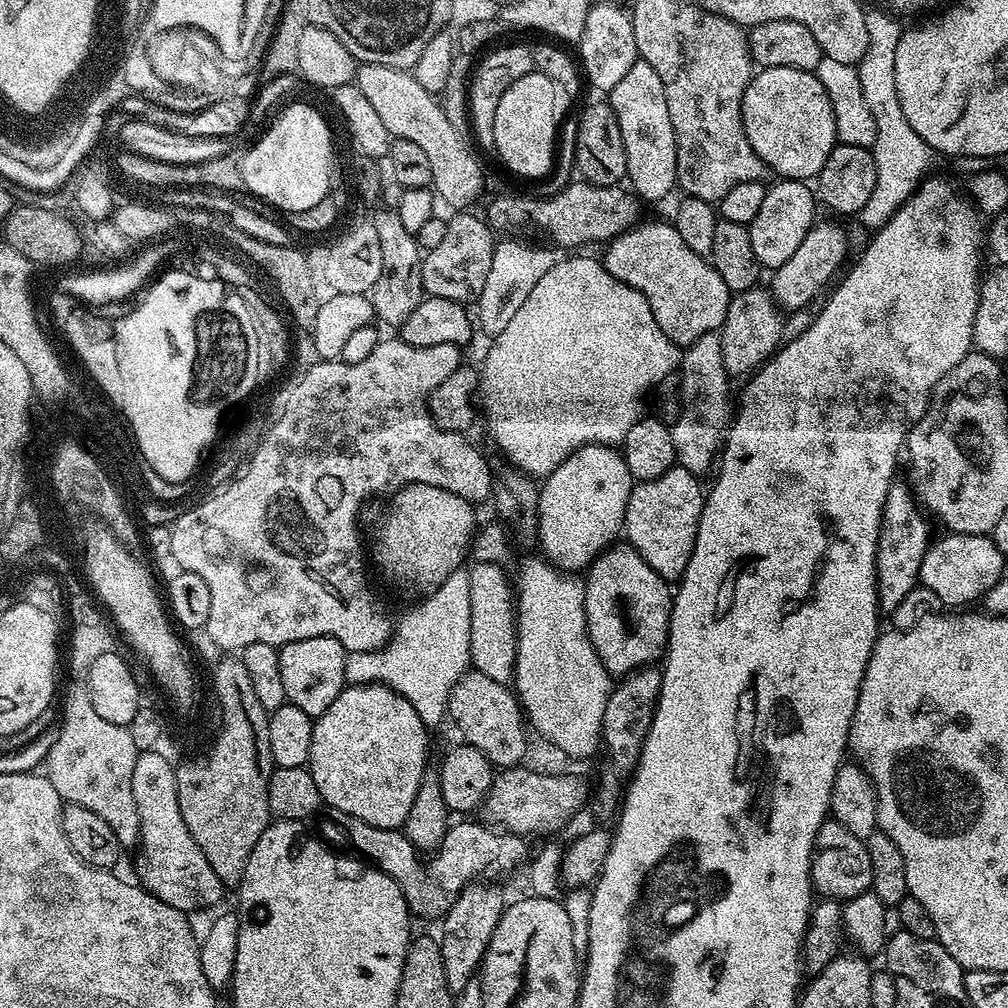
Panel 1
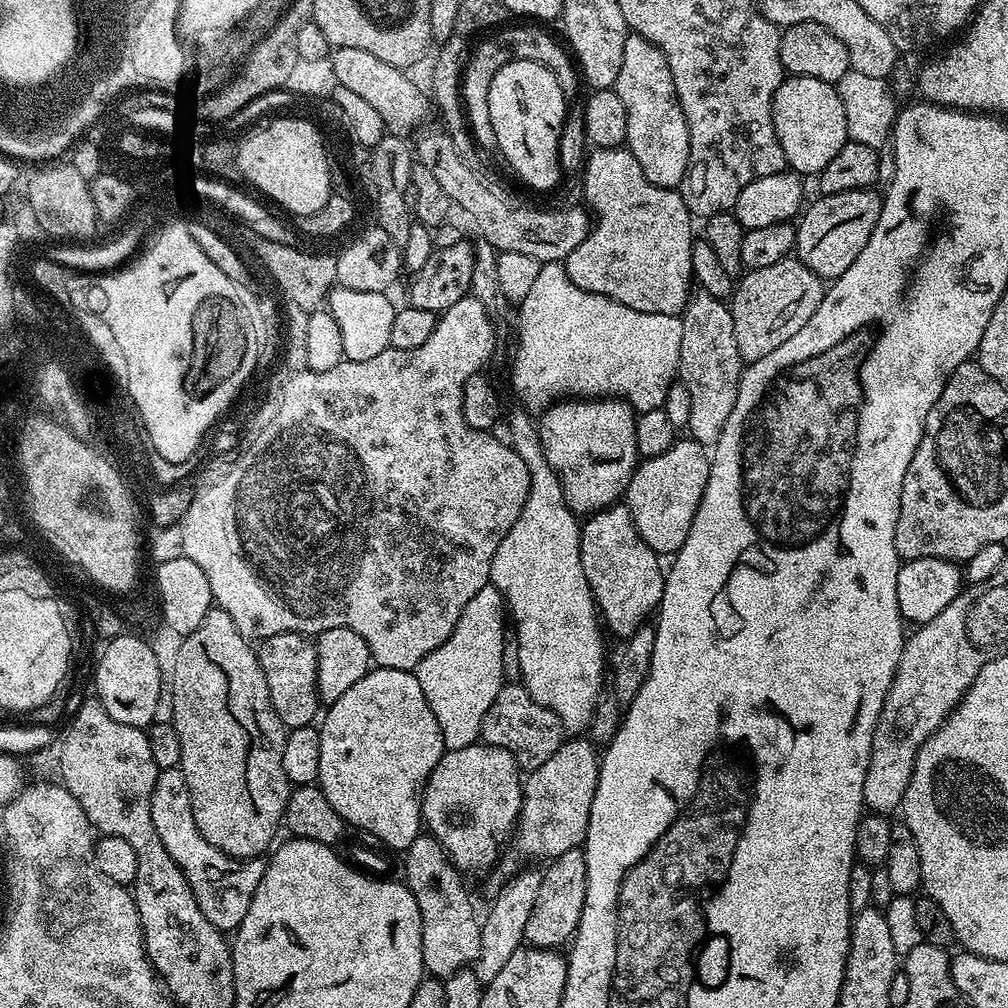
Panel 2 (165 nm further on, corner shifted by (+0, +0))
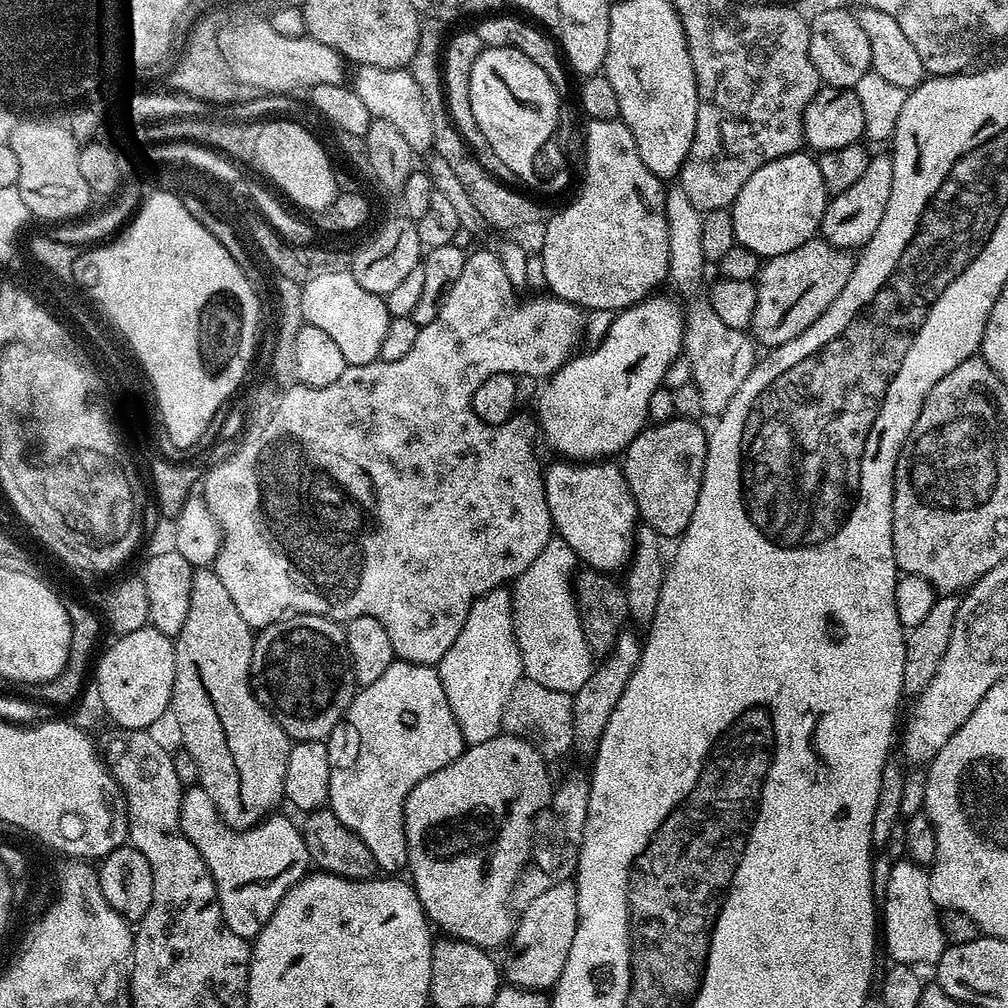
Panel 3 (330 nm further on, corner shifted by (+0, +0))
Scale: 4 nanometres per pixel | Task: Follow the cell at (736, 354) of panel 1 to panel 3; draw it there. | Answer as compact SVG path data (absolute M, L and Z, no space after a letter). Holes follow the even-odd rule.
M822 238L802 242L802 246L790 250L790 254L767 257L754 280L756 305L750 332L755 343L765 344L765 349L771 350L798 338L798 334L802 334L802 330L816 321L838 294L842 294L842 286L850 282L855 265L855 259L847 251L835 248Z

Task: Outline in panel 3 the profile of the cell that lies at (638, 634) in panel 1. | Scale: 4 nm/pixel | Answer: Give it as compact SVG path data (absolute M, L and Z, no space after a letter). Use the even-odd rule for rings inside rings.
M556 462L547 465L544 472L544 493L548 509L552 515L555 535L564 540L574 550L581 565L595 568L598 572L616 574L632 558L632 546L638 527L636 503L630 486L624 477L623 467L616 462Z

